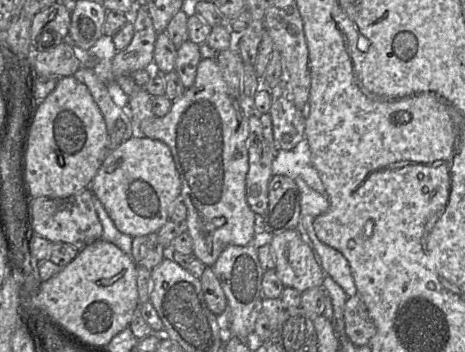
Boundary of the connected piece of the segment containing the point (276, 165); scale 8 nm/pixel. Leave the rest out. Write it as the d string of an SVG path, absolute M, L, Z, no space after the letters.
M305 136L293 149L280 149L272 162L271 170L272 175L300 177L311 189L327 198L321 178L311 162L310 148Z

